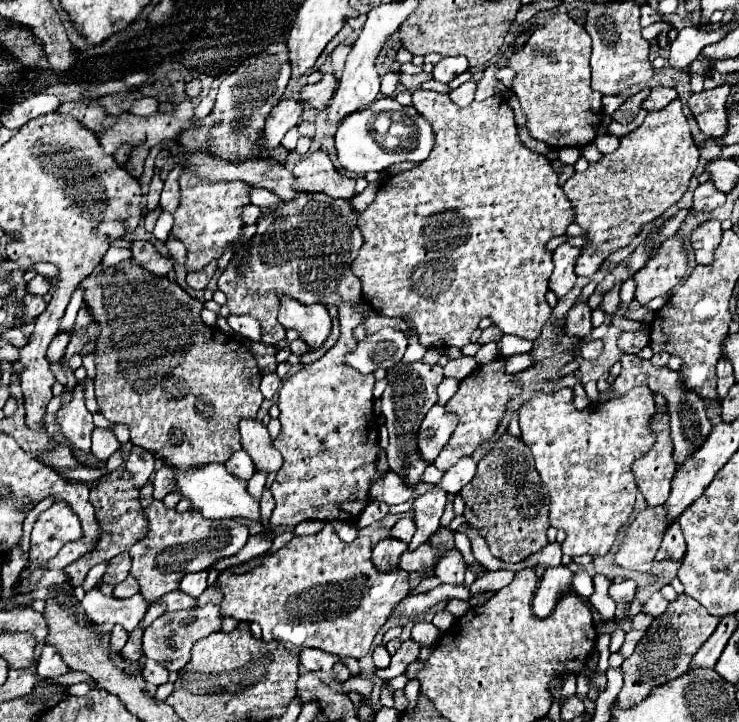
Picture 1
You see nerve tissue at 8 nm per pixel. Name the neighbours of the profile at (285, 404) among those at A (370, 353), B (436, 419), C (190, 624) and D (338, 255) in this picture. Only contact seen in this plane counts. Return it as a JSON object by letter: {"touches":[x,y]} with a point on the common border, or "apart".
{"A":{"touches":[351,365]},"B":"apart","C":"apart","D":{"touches":[345,300]}}

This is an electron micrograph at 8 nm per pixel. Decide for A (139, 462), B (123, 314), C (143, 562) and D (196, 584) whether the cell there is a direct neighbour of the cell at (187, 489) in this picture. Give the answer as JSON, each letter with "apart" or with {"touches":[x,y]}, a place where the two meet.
{"A":"apart","B":{"touches":[197,468]},"C":{"touches":[215,519]},"D":"apart"}

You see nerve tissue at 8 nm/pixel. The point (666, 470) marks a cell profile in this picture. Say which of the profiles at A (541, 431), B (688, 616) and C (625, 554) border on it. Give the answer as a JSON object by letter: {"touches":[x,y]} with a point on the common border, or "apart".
{"A":{"touches":[644,451]},"B":"apart","C":{"touches":[655,506]}}

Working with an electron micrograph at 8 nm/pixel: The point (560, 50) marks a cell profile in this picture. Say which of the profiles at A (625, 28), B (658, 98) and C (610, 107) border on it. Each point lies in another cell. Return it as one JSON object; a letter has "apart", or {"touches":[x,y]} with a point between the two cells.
{"A":{"touches":[590,60]},"B":"apart","C":{"touches":[601,105]}}

